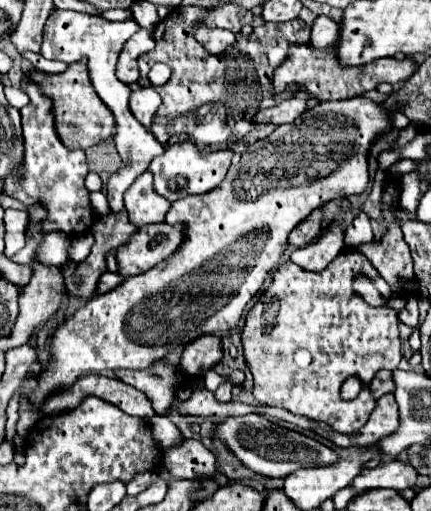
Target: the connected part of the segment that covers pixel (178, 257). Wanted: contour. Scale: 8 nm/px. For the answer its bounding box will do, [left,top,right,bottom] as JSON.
[30,97,392,407]

